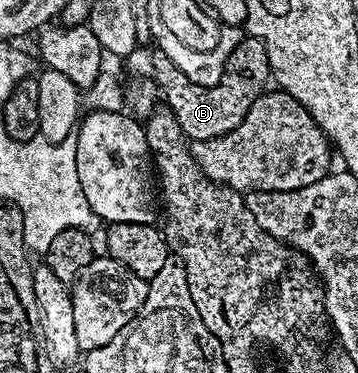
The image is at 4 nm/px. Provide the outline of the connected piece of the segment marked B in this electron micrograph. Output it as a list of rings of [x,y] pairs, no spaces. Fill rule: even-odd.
[[[252,35],[240,39],[239,45],[231,51],[225,62],[221,82],[211,88],[189,82],[189,78],[185,78],[185,74],[173,66],[164,52],[155,50],[152,53],[150,71],[153,79],[162,99],[167,99],[166,107],[177,118],[183,135],[191,142],[217,138],[221,134],[229,134],[229,130],[237,130],[237,126],[241,126],[241,118],[249,114],[249,106],[253,106],[253,102],[257,102],[257,98],[263,95],[272,79],[265,46]]]

